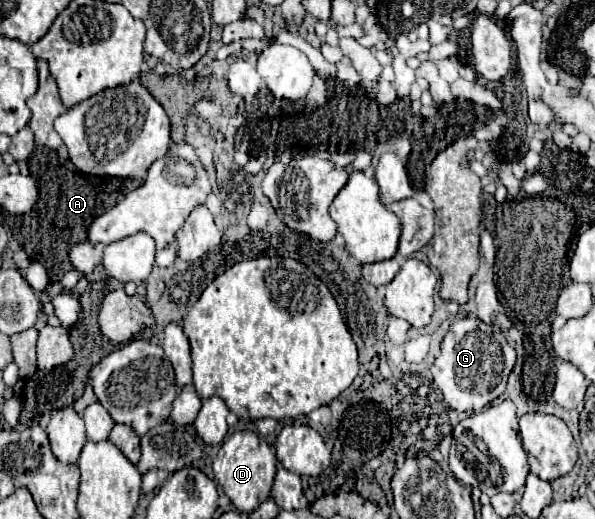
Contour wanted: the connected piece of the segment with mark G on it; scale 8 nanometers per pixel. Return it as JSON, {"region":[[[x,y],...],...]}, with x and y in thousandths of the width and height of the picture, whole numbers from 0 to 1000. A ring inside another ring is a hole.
{"region":[[[776,611],[756,626],[750,649],[743,653],[739,684],[726,703],[726,726],[760,788],[803,796],[847,757],[864,699],[867,676],[854,665],[847,642],[834,626],[810,622],[807,634],[803,615]]]}

